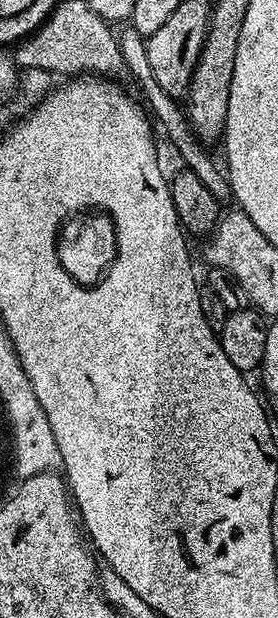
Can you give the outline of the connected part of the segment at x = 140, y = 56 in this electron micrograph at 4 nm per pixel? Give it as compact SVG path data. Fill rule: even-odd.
M132 27L122 28L119 33L118 43L121 47L121 59L124 68L139 81L139 85L147 96L149 103L148 110L154 113L159 121L162 129L165 131L166 137L181 157L182 163L188 170L193 171L203 185L214 194L217 203L227 205L232 202L232 191L230 189L228 178L224 172L219 173L214 161L207 157L204 149L204 144L197 139L193 134L193 129L189 125L189 121L185 116L184 110L180 107L178 100L171 95L165 93L162 87L154 79L154 74L151 73L150 63L147 61L147 51L144 36L141 36L138 31Z

